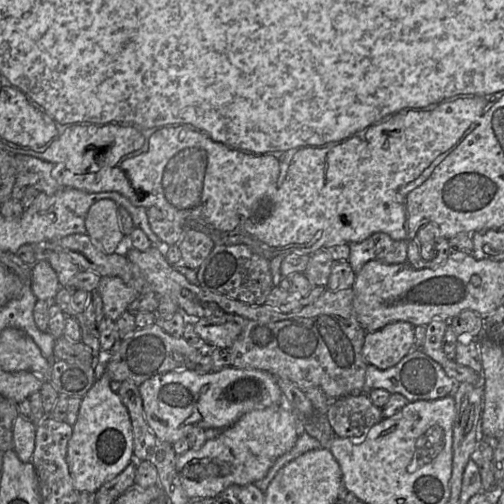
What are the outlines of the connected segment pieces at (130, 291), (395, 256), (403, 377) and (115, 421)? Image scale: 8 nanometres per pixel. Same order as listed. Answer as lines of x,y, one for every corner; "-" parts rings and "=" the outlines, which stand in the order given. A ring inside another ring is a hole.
101,277
97,291
102,298
104,316
115,322
127,310
128,305
139,297
139,293
119,277
=
384,232
374,233
361,242
348,243
350,254
348,262
355,274
370,260
378,260
386,264
407,262
407,246
405,240
395,240
=
413,348
395,366
380,370
368,364
365,374
363,392
368,393
372,389
384,389
390,394
399,393
409,402
417,400
436,400
450,395
459,384
449,377
443,368
420,348
=
104,373
83,396
68,441
66,461
78,492
96,492
134,460
131,419
118,393
111,390
110,382
108,374

